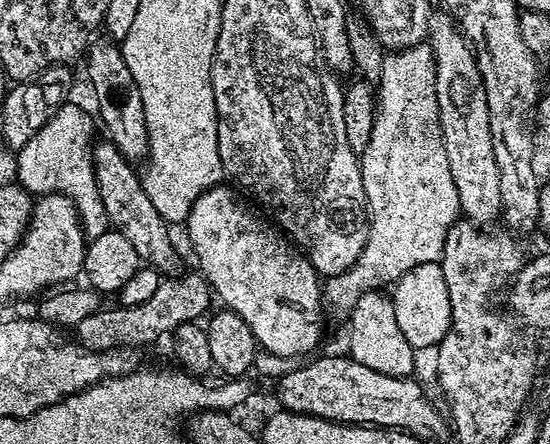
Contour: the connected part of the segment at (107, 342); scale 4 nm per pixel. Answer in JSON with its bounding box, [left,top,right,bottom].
[76,273,212,348]

